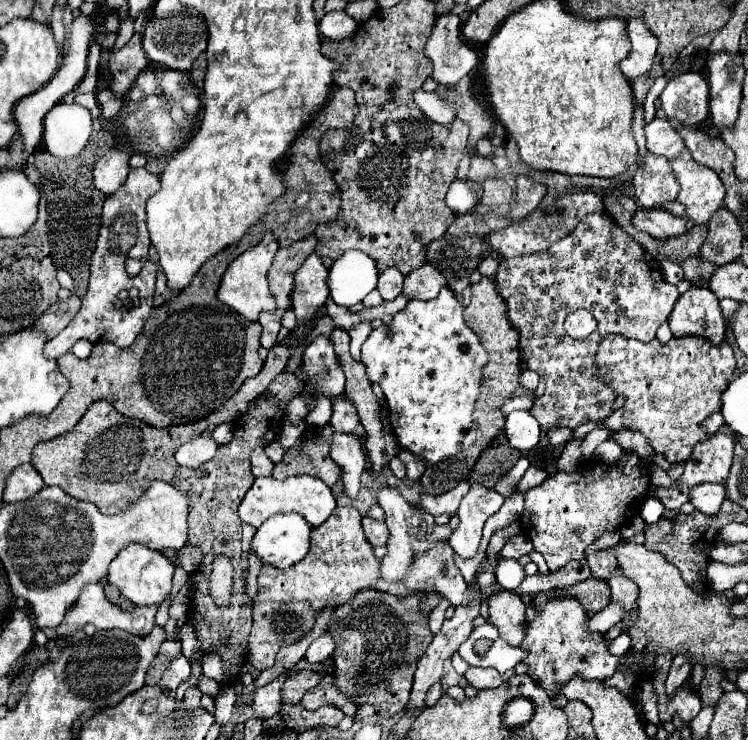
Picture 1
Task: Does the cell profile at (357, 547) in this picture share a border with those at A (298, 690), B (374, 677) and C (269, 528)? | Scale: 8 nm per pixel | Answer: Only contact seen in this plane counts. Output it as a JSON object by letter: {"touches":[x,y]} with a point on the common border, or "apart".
{"A":"apart","B":{"touches":[354,596]},"C":{"touches":[297,561]}}

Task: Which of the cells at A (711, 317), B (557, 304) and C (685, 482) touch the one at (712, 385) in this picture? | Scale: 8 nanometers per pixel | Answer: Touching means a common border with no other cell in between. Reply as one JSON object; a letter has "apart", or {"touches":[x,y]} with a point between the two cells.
{"A":{"touches":[702,337]},"B":{"touches":[596,354]},"C":{"touches":[695,444]}}

